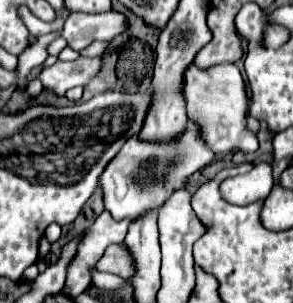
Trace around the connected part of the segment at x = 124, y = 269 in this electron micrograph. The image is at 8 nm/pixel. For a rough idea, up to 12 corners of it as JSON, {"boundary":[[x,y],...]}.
{"boundary":[[125,244],[107,248],[97,262],[101,272],[121,278],[133,274]]}

